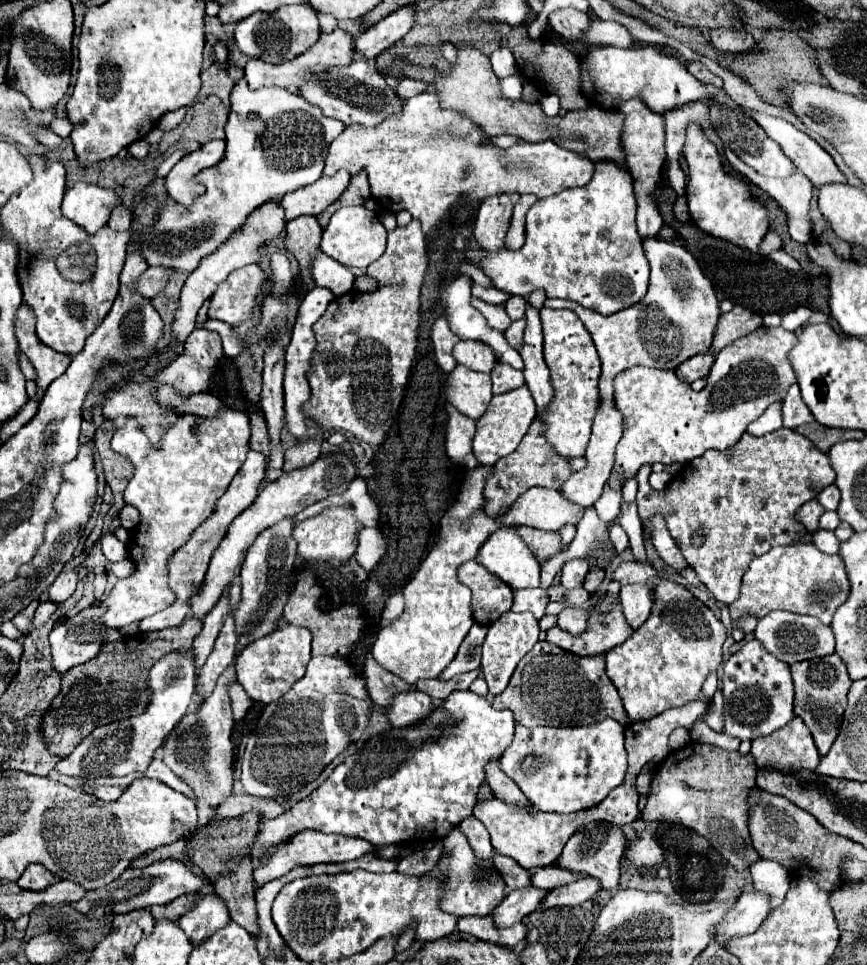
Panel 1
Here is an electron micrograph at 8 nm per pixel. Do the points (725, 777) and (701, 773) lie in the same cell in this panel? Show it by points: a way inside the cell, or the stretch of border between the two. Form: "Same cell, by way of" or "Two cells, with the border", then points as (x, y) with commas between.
Same cell, by way of (713, 775)

